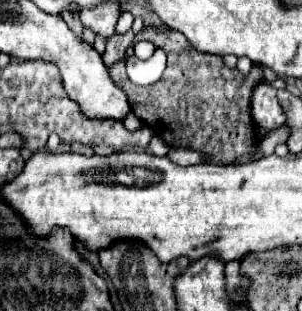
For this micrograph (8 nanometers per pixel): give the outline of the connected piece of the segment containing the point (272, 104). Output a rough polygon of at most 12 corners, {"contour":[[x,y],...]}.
{"contour":[[264,82],[254,88],[250,114],[264,128],[286,124],[276,90]]}

